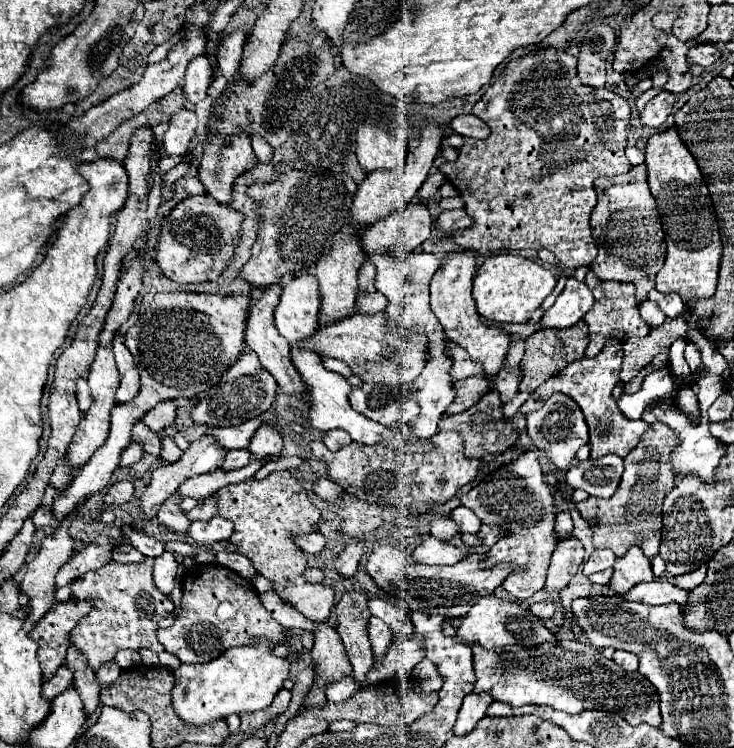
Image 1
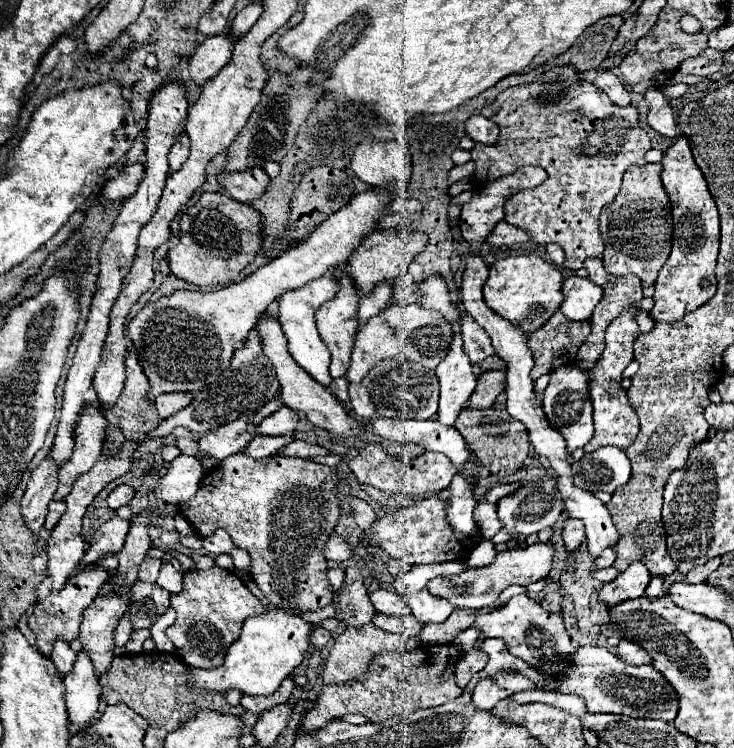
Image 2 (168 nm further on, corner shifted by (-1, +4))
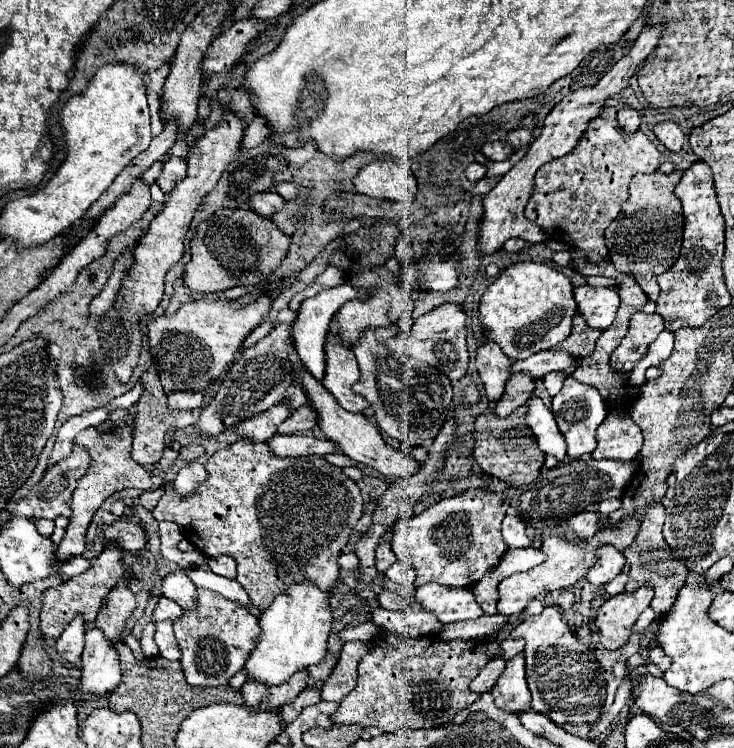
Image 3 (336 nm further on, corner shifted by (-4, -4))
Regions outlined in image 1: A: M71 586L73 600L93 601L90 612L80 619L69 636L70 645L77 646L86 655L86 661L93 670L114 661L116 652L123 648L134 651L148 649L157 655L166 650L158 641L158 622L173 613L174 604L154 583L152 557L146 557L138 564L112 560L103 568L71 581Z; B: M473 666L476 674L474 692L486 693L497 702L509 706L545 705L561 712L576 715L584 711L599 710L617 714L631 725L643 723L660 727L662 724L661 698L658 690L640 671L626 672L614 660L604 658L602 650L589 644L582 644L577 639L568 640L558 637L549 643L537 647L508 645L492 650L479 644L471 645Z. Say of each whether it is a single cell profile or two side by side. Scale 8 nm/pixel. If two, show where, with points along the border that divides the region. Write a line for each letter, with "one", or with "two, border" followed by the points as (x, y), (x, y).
A: one
B: one

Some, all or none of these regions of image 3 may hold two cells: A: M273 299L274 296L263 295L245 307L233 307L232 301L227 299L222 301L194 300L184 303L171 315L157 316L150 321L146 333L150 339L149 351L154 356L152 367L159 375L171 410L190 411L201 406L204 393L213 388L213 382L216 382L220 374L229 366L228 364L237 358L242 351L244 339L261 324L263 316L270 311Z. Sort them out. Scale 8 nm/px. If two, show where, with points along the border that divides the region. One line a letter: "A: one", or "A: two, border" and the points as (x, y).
A: two, border (203, 393), (192, 390), (175, 390), (167, 395)

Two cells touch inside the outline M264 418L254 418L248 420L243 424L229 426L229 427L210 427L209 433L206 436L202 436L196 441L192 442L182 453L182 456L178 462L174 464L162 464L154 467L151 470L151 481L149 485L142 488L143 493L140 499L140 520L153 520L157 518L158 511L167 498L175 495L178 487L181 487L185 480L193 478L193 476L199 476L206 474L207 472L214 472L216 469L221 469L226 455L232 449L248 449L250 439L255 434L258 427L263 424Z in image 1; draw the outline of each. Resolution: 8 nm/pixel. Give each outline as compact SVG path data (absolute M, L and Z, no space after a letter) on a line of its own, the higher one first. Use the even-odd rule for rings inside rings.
M254 418L243 424L229 427L210 427L209 436L213 436L216 441L223 445L223 448L230 451L232 449L248 449L250 439L255 434L258 427L263 424L264 418Z
M202 436L196 441L192 442L182 453L182 456L178 462L174 464L162 464L157 467L154 467L151 470L151 481L149 485L142 488L143 493L140 499L140 520L153 520L157 518L158 511L167 498L175 495L178 487L181 487L185 480L193 478L193 476L199 476L201 474L206 474L207 472L214 472L216 469L221 469L226 455L228 455L228 450L223 448L223 445L216 441L213 436Z

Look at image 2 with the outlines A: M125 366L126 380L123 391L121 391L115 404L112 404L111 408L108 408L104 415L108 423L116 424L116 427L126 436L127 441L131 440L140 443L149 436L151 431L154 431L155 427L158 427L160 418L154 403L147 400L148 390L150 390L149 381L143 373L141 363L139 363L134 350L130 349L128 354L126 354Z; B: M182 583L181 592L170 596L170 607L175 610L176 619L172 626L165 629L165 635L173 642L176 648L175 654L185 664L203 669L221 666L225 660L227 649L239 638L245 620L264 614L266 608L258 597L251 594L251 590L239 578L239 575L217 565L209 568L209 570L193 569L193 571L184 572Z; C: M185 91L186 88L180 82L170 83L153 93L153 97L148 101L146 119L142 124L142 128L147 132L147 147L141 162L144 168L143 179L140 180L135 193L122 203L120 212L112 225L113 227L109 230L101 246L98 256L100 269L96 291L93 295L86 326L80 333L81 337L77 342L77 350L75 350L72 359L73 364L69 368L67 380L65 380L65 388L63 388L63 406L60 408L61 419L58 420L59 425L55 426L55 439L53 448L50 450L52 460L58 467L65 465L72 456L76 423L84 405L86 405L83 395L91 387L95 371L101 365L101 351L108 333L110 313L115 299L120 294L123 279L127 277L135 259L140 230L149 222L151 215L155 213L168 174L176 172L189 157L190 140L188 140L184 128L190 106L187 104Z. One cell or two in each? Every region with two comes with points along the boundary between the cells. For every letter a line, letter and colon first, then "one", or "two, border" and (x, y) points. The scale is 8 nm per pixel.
A: one
B: one
C: two, border (183, 131), (168, 150), (167, 163), (169, 173)

